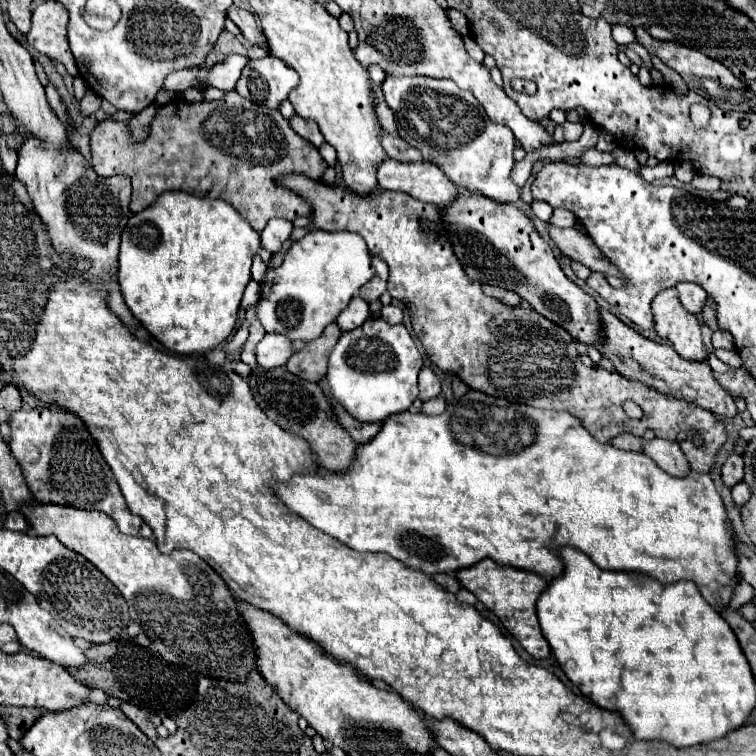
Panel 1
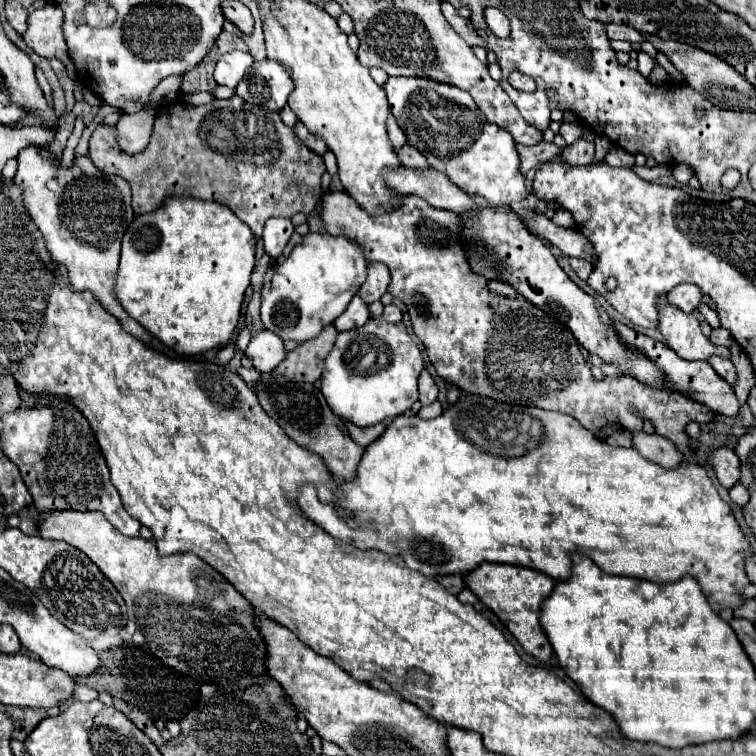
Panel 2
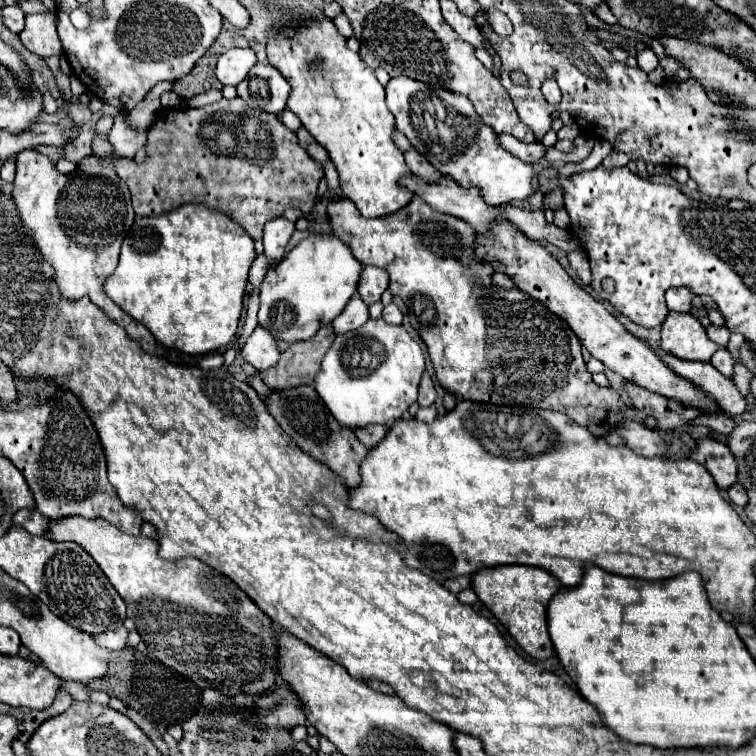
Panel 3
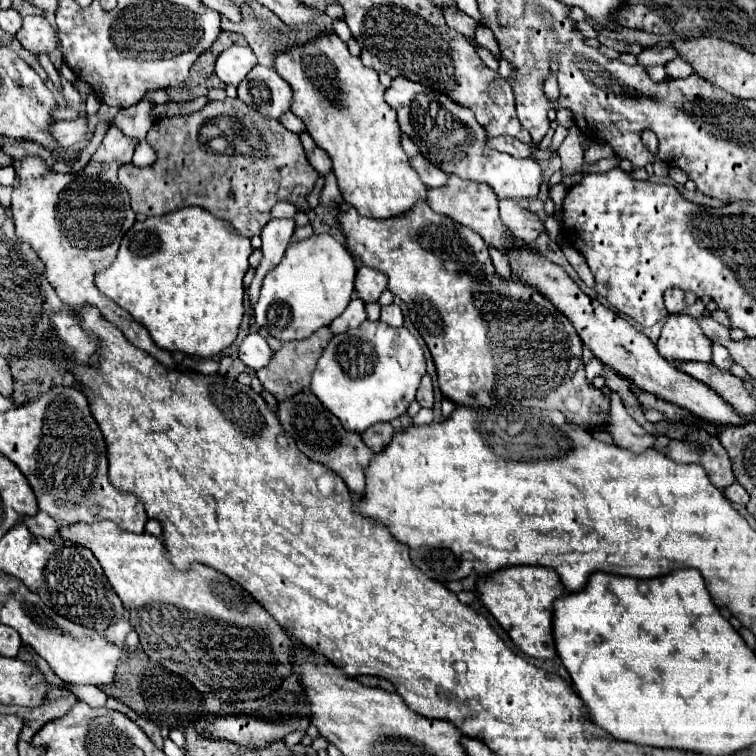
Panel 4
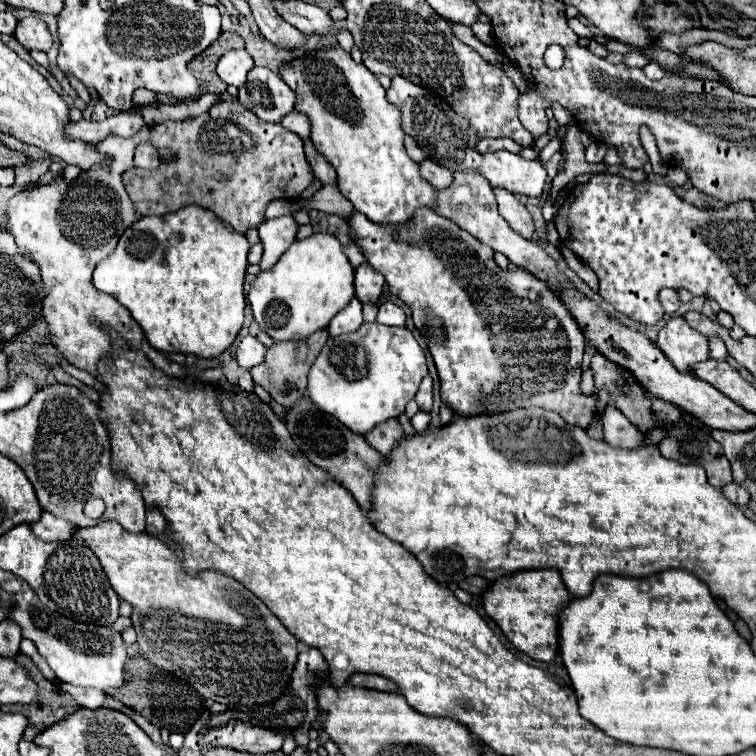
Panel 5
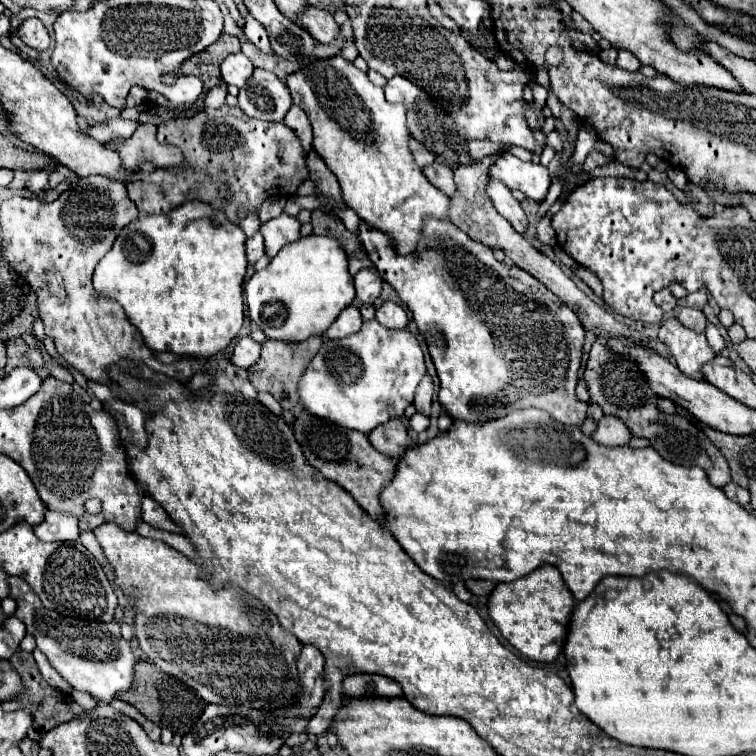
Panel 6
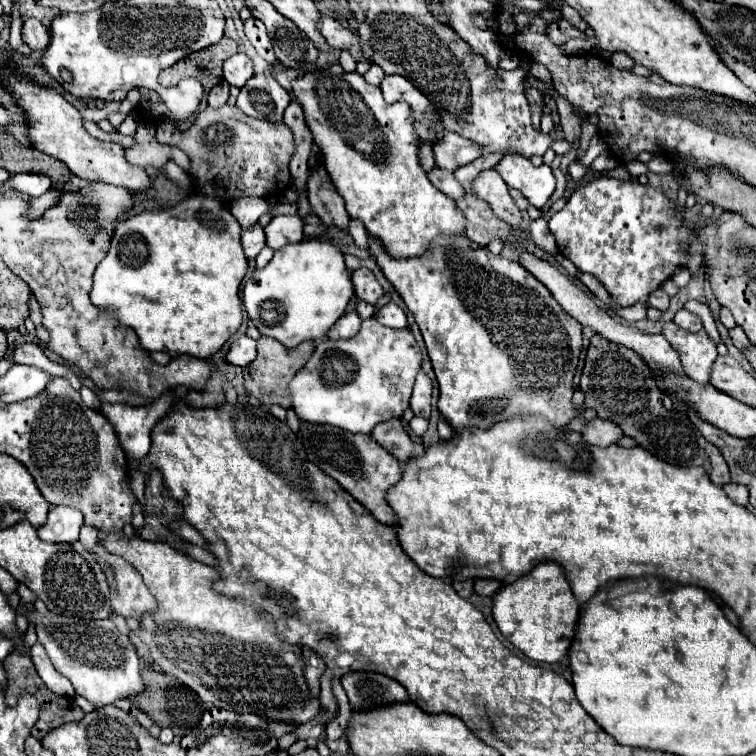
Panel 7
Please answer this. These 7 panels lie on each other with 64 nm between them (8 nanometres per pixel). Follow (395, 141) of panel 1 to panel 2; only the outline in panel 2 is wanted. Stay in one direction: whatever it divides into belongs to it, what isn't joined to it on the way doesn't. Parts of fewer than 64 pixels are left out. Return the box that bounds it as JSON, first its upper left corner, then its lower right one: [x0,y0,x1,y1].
[394,144,428,170]

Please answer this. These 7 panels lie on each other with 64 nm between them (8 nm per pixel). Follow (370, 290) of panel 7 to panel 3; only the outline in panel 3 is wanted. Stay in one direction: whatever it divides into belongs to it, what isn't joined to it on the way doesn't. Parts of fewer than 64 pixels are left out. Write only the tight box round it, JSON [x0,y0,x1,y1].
[358,266,388,304]

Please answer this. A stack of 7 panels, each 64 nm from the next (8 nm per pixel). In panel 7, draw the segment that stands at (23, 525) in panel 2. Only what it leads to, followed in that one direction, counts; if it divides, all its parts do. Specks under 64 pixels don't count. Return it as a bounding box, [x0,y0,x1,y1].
[38,506,82,544]

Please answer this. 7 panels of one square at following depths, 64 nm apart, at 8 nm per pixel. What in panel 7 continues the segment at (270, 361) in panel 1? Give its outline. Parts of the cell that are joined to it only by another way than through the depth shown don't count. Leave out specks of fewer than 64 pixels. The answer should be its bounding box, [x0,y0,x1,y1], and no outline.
[226,336,256,368]

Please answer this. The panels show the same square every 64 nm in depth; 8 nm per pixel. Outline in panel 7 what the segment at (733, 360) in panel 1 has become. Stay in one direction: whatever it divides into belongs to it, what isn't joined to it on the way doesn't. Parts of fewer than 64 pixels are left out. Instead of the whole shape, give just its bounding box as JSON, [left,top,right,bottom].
[662,322,716,382]

